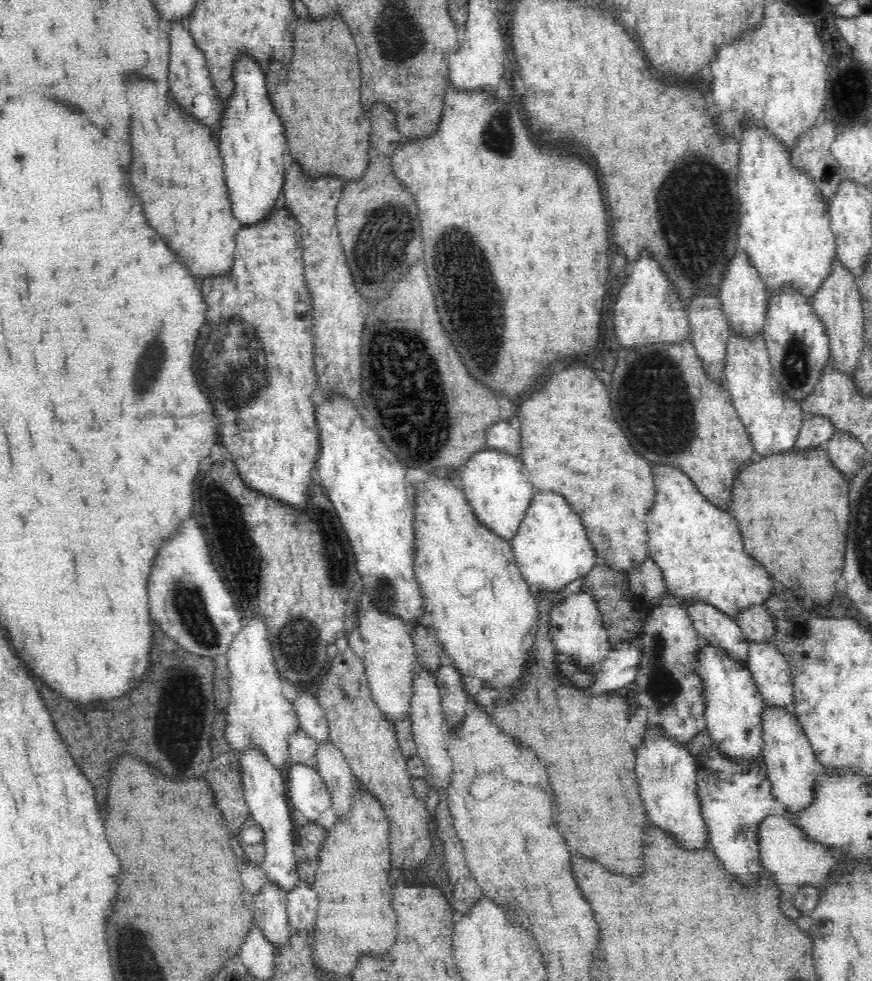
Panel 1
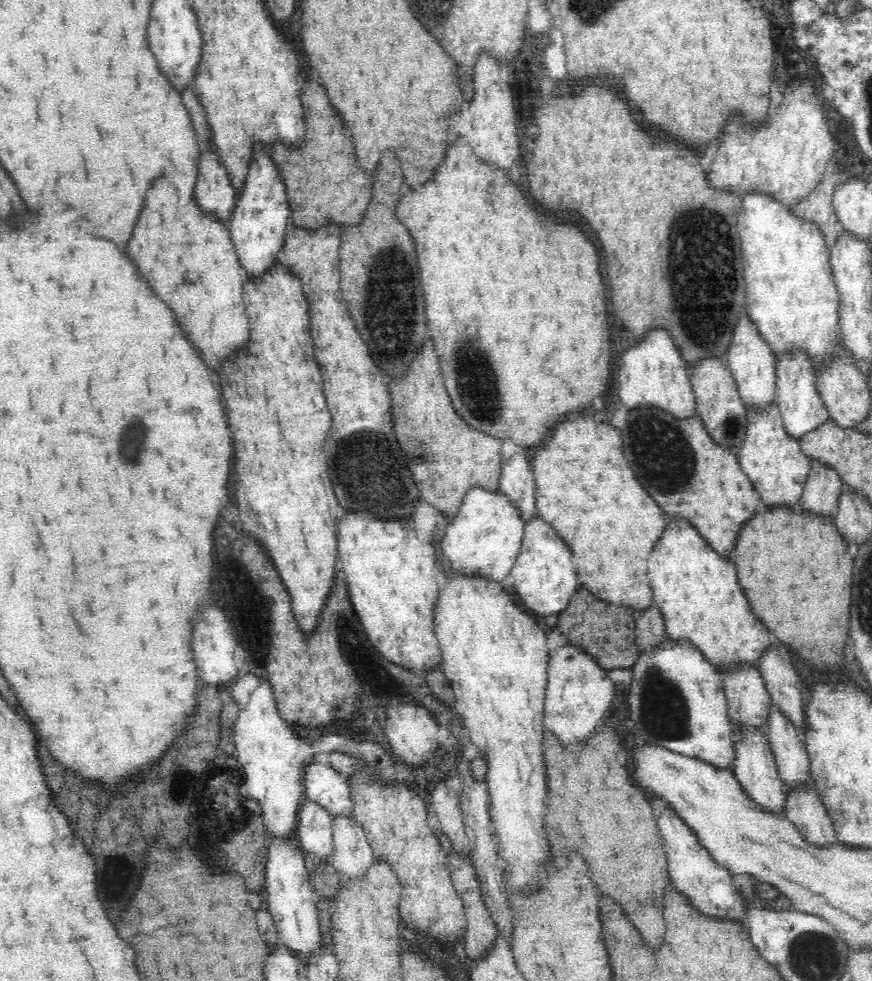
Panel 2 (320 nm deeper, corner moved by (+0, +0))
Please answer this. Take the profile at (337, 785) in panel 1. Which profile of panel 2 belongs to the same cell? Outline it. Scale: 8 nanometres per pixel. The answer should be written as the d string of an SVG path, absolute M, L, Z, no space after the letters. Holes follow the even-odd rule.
M338 813L332 819L333 852L328 862L344 879L362 878L374 860L362 825L350 815Z

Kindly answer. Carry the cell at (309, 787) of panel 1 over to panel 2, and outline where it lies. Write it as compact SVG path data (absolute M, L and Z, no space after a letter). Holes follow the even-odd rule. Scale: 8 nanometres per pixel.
M305 795L303 799L306 799L306 802L301 803L295 818L298 843L307 853L325 861L329 860L334 850L331 831L333 816L327 808Z

